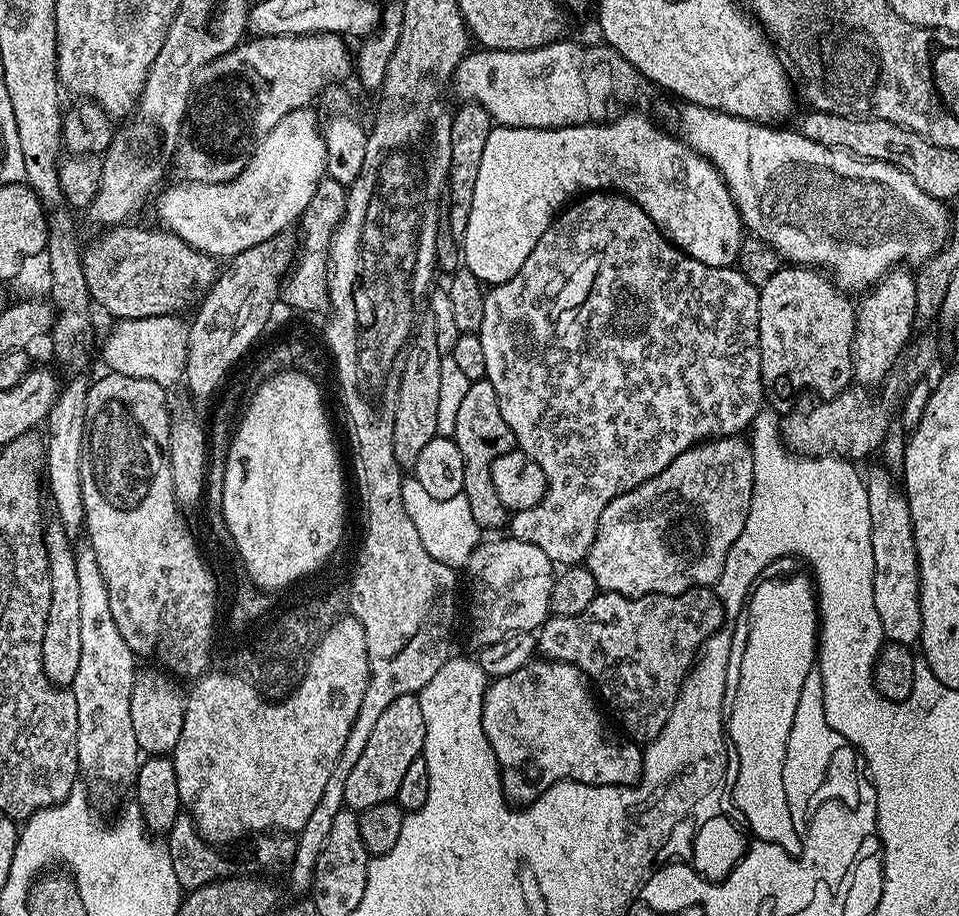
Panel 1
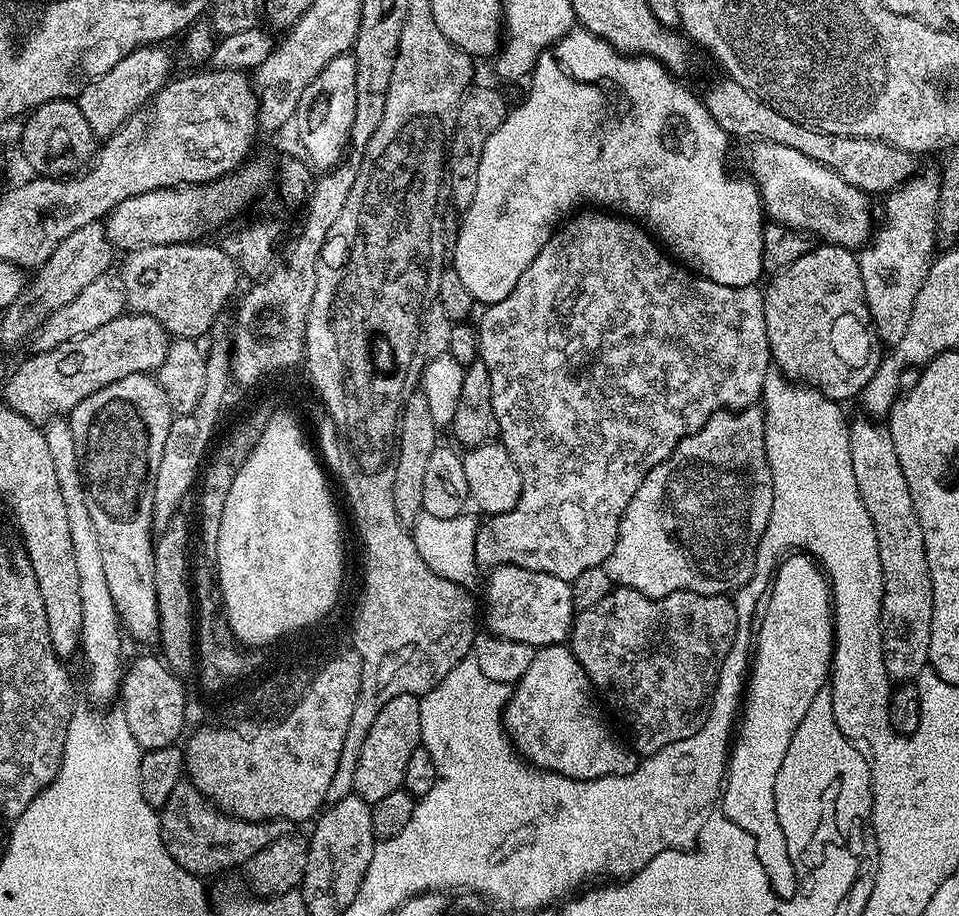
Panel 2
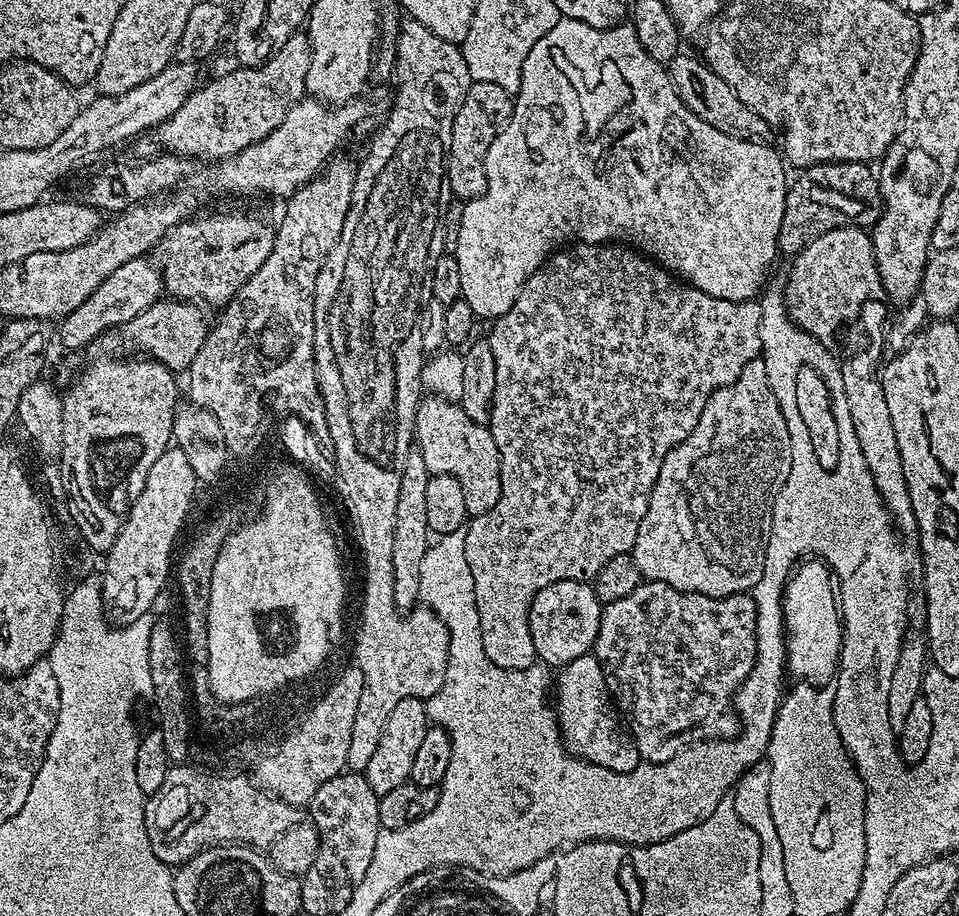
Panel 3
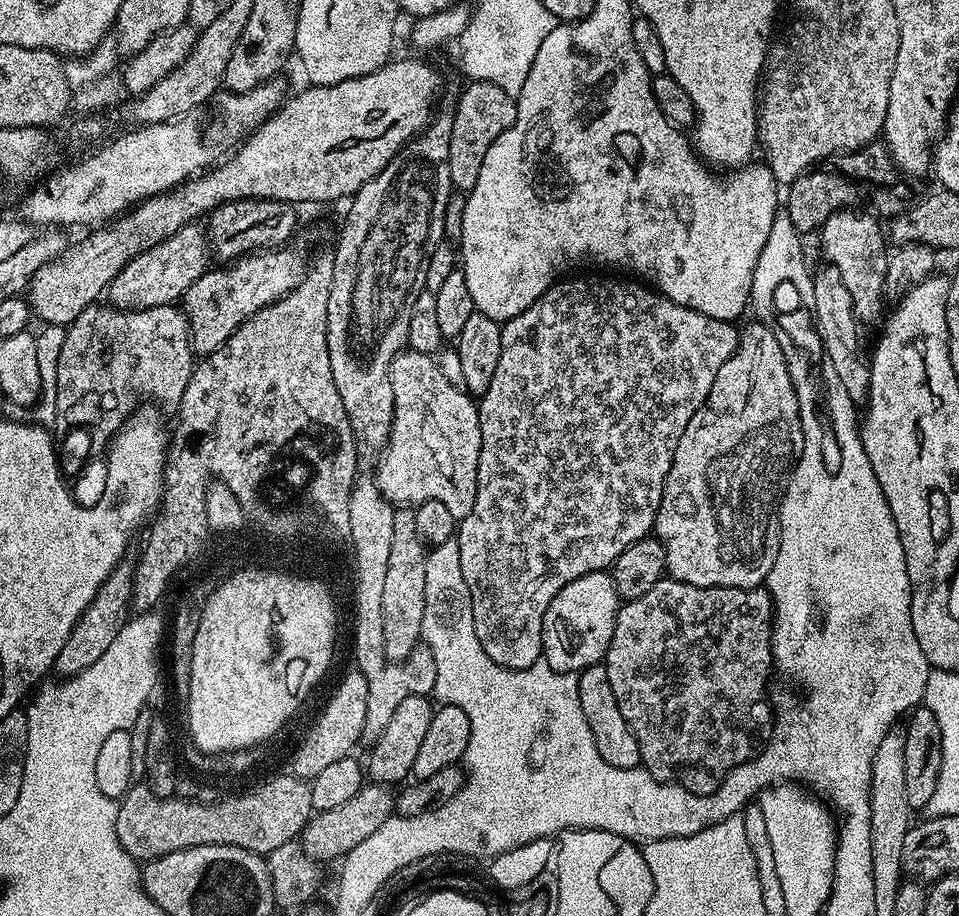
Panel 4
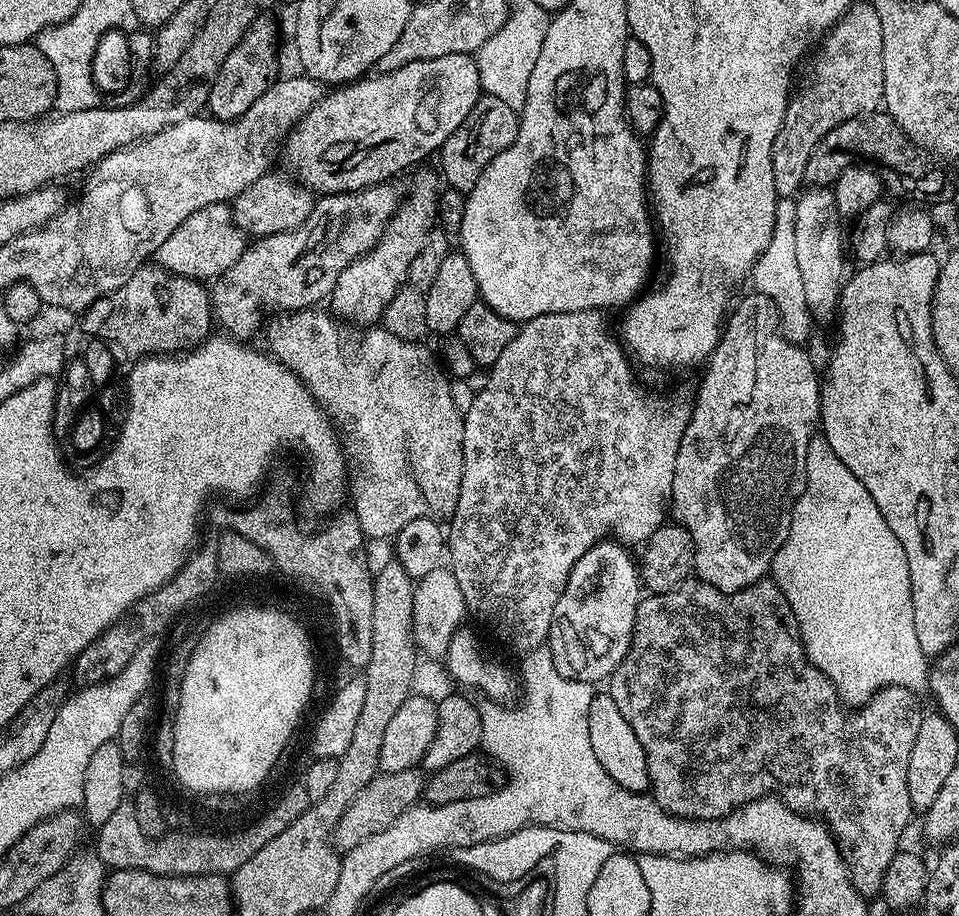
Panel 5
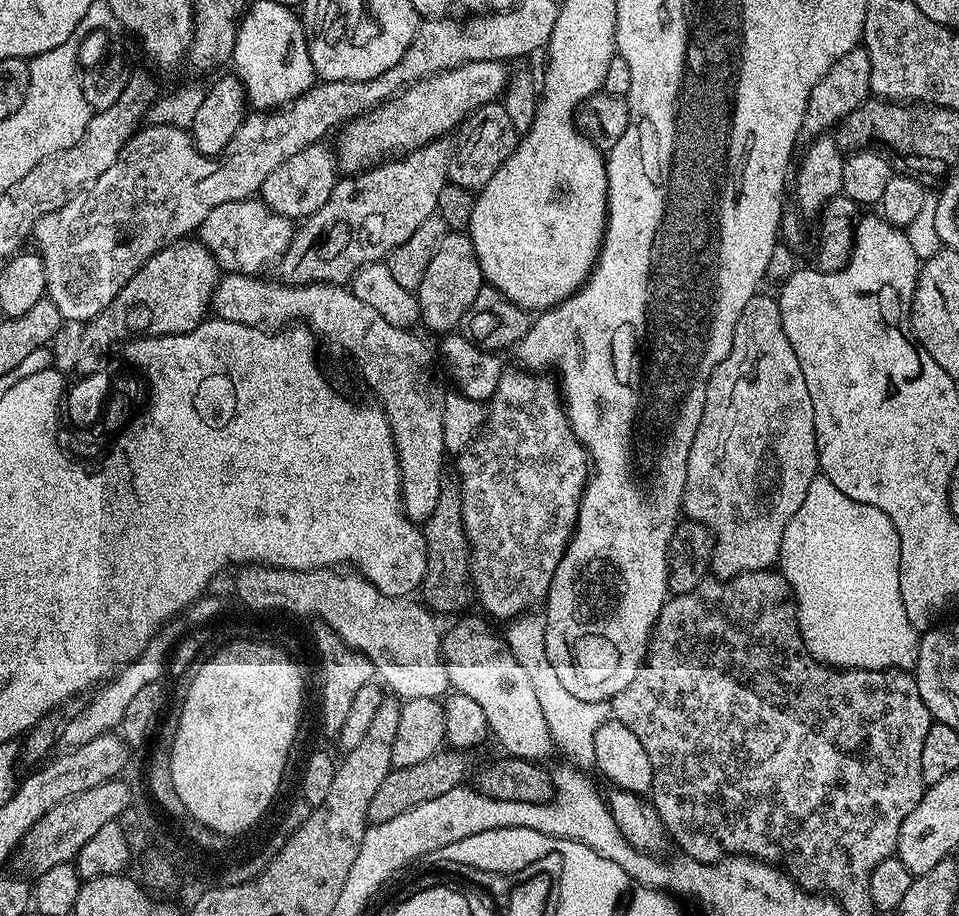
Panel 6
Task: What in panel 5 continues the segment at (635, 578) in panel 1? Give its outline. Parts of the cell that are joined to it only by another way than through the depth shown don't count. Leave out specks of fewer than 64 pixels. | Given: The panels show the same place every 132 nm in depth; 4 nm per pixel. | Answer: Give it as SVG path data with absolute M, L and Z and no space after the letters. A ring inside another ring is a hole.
M753 291L752 296L744 296L740 305L731 309L726 323L723 325L720 340L716 349L706 361L703 369L704 377L700 380L700 389L694 392L694 403L692 406L692 417L686 426L686 434L682 434L682 442L678 446L678 458L674 470L674 486L672 487L672 499L670 501L671 511L676 511L675 519L690 534L694 542L694 572L701 580L705 580L710 586L726 592L737 592L748 588L754 582L765 579L769 575L774 558L786 542L790 522L792 521L792 508L796 505L796 499L802 494L806 486L806 454L808 453L808 441L810 431L808 424L815 425L820 415L820 382L818 368L812 365L812 360L803 352L799 343L788 339L787 335L778 331L777 325L768 321L768 308L773 307L769 296Z

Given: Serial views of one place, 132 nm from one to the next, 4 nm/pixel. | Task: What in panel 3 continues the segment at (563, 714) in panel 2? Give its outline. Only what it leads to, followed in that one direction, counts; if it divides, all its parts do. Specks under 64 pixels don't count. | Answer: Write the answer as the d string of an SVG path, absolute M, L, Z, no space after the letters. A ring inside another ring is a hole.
M595 654L574 658L574 662L555 673L554 704L558 709L564 747L573 756L615 772L633 772L642 763L635 740L618 719L612 694L608 691L608 677Z

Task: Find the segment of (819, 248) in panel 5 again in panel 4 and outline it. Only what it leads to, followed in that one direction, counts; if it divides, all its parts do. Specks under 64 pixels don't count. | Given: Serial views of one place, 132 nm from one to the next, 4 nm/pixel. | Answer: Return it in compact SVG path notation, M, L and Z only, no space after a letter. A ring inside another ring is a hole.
M825 263L823 267L815 269L812 277L814 306L811 311L816 313L816 328L820 332L820 341L824 343L830 362L834 362L834 370L838 373L842 387L850 394L853 404L860 406L867 401L870 390L870 340L868 344L868 336L864 333L863 326L856 321L857 305L850 290L846 290L846 282L842 282L842 273L837 270L835 264Z

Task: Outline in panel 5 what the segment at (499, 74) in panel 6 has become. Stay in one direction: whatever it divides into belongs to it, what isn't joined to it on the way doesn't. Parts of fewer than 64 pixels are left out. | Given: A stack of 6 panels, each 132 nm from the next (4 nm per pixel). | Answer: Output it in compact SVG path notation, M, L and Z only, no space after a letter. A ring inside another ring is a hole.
M463 52L462 54L445 54L442 58L430 58L429 60L423 60L422 62L410 62L410 66L402 66L398 70L394 70L393 72L381 72L379 74L372 74L369 75L367 78L361 78L355 82L350 82L345 86L339 87L337 90L329 91L323 98L318 101L318 103L312 107L310 111L308 111L301 120L295 124L292 128L291 132L288 133L283 145L282 145L282 160L284 156L284 160L288 163L287 171L291 173L293 177L303 187L307 188L309 192L313 194L319 194L320 196L333 196L334 194L338 194L339 192L360 192L364 188L369 188L370 186L374 186L375 184L383 184L385 182L391 181L393 178L392 176L396 176L399 174L403 168L408 168L411 164L419 165L421 162L419 160L424 160L427 158L428 155L439 153L440 147L446 142L446 138L450 138L450 134L454 134L454 130L458 130L458 126L462 126L462 122L466 122L466 114L470 114L470 110L474 110L474 106L480 101L482 95L482 89L480 87L480 71L478 70L478 66L476 65L476 57L475 55Z

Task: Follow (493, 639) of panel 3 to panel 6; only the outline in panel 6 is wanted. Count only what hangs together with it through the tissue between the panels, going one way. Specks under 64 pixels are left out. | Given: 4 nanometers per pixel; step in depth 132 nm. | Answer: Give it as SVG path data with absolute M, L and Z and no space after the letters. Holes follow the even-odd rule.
M505 370L501 372L499 380L496 382L496 389L492 395L490 403L486 408L486 419L484 427L480 430L480 435L459 453L456 468L460 471L458 487L462 498L462 522L466 530L468 547L472 550L472 587L475 599L478 604L485 608L483 611L489 617L497 616L500 620L512 620L515 616L523 617L527 608L532 608L536 603L543 601L548 595L548 587L554 578L554 570L558 570L558 562L562 562L564 551L568 548L568 543L572 540L572 531L576 529L576 519L580 509L580 499L584 493L584 487L588 485L590 479L590 457L579 438L572 433L572 427L568 421L568 414L564 411L564 401L561 389L555 379L547 380L547 375L537 374L532 370L519 370L511 372Z

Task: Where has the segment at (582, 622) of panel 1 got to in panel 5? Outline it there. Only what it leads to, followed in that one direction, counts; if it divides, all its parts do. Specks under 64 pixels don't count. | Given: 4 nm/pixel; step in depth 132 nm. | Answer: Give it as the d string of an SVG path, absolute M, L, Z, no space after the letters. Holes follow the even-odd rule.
M689 578L669 592L645 595L636 611L632 641L626 658L622 658L620 665L608 677L606 691L610 698L614 698L618 710L622 710L622 718L630 722L630 730L634 730L638 742L642 742L642 750L646 750L651 795L655 796L656 801L671 816L681 816L683 820L719 820L721 816L728 816L751 800L775 794L792 811L808 818L822 818L840 848L848 867L848 875L851 876L858 894L865 898L880 896L880 883L884 881L890 862L901 851L900 839L903 838L908 823L914 819L910 790L906 787L906 770L910 766L910 749L914 746L914 737L918 735L918 726L922 726L922 718L926 714L925 709L920 709L921 697L902 686L890 686L881 692L875 692L863 708L849 710L840 701L830 678L808 661L795 614L774 580L765 578L748 588L724 593L705 580Z

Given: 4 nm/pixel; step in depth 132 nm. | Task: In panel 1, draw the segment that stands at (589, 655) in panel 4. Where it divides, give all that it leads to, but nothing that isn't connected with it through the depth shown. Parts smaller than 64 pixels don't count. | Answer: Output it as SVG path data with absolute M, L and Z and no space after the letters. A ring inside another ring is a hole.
M505 538L485 539L470 554L466 572L472 575L472 640L476 646L493 644L504 636L532 634L541 628L552 610L554 561L538 546Z

